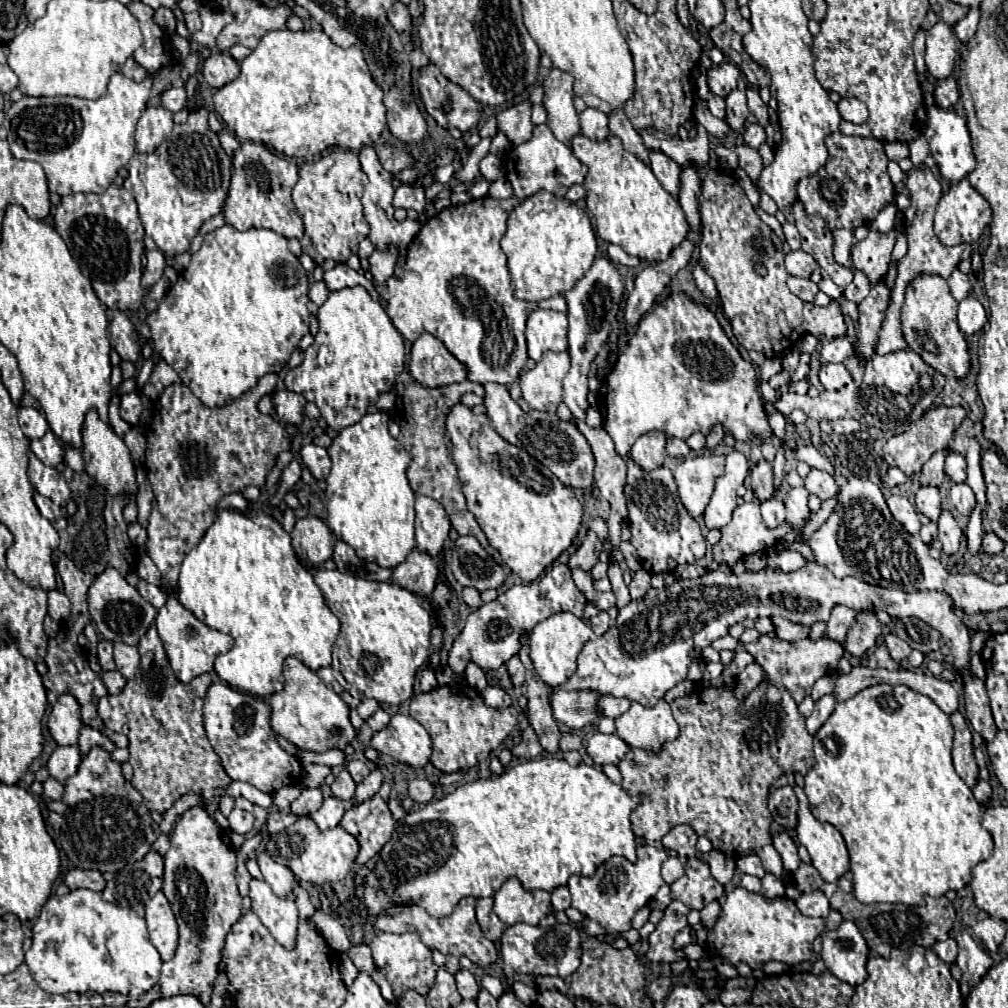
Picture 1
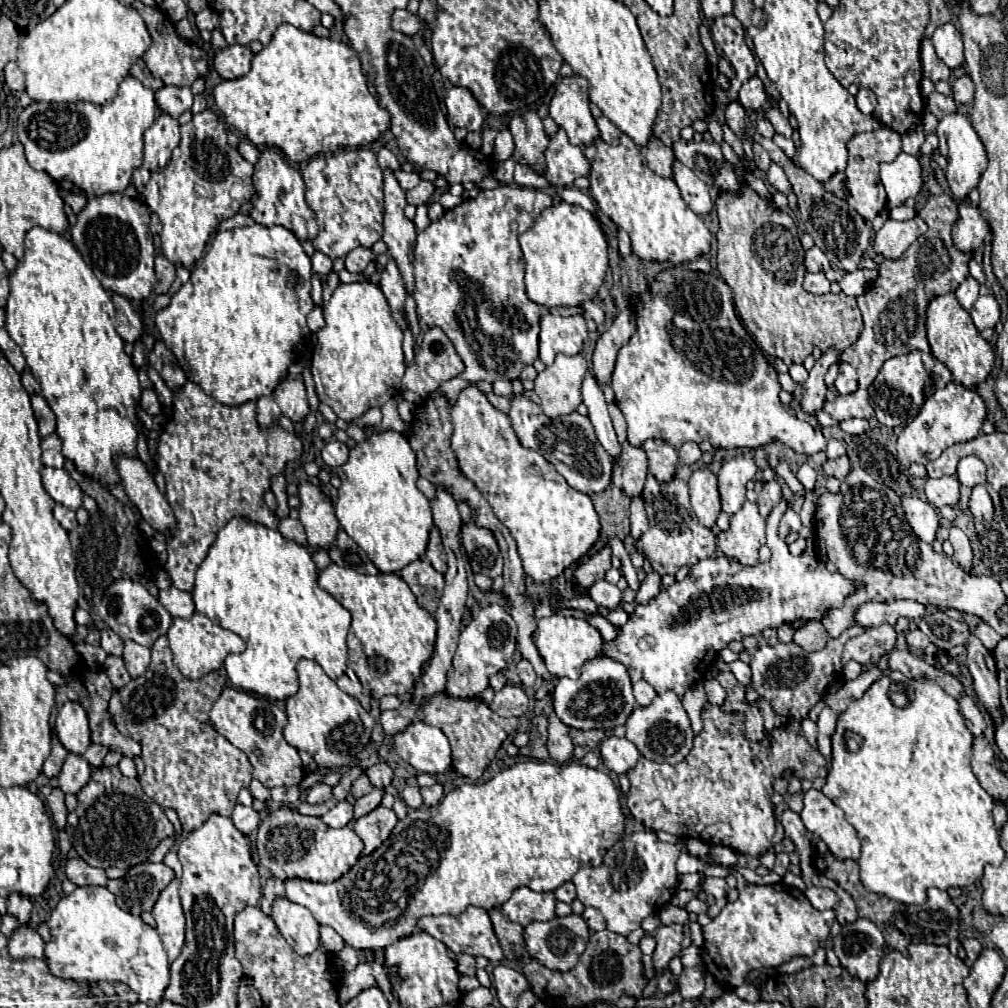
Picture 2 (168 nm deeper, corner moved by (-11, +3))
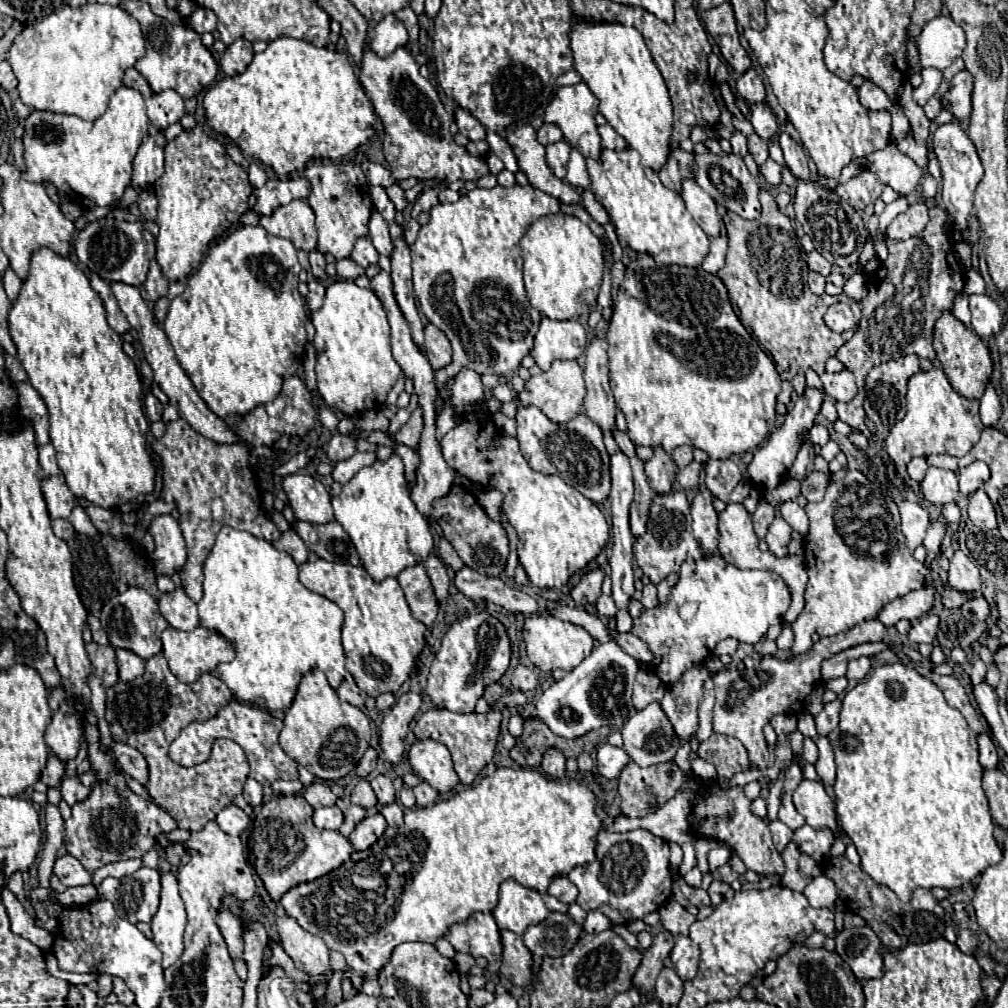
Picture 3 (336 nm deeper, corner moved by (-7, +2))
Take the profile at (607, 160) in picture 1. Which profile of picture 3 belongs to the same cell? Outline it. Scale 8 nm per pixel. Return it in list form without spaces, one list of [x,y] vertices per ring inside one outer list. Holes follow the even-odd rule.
[[[601,150],[601,158],[587,158],[591,192],[613,220],[615,232],[639,254],[649,254],[657,264],[699,266],[709,252],[707,234],[685,210],[683,198],[665,188],[651,168],[641,164],[637,150]]]

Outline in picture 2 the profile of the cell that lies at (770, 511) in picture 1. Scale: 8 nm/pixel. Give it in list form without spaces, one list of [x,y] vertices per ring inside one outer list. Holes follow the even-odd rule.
[[[789,507],[785,511],[785,515],[781,517],[779,521],[779,537],[785,539],[789,533],[797,533],[801,529],[801,521],[799,521],[799,515]]]

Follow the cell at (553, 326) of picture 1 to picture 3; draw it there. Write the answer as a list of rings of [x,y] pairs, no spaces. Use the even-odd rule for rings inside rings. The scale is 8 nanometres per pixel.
[[[541,318],[539,332],[531,356],[541,370],[547,370],[553,360],[577,360],[585,354],[587,336],[577,320],[549,320]]]

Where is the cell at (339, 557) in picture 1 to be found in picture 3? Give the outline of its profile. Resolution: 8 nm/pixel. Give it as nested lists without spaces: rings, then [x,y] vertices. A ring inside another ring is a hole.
[[[297,522],[297,532],[307,544],[307,548],[313,550],[319,558],[327,562],[345,562],[361,566],[359,554],[339,522],[323,524],[323,528],[309,522]]]

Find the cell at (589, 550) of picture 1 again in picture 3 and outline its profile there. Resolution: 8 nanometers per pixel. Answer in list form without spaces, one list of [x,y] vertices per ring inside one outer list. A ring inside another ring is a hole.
[[[603,568],[589,570],[581,576],[579,584],[571,590],[571,598],[577,606],[595,604],[595,600],[601,596],[601,582],[603,582]]]

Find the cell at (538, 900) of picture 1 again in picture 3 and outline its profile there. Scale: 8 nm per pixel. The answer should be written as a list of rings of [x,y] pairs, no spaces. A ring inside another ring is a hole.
[[[505,880],[499,890],[499,904],[493,916],[499,928],[523,934],[527,926],[539,924],[547,918],[549,910],[537,890],[529,890],[515,880]]]

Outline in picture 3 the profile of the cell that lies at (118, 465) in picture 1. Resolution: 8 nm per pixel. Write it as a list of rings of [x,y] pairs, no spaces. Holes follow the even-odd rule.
[[[171,514],[155,516],[147,530],[155,540],[155,552],[151,554],[151,562],[157,574],[171,576],[179,572],[185,564],[185,540],[177,520]]]

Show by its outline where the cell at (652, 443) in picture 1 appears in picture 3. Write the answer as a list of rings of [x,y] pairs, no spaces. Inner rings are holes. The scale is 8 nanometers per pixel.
[[[653,448],[653,458],[645,462],[645,474],[657,494],[667,494],[671,492],[671,484],[677,474],[677,464],[663,448]]]

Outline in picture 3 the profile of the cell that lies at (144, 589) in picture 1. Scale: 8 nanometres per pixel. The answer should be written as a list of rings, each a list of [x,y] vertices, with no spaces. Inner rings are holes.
[[[175,588],[159,598],[159,610],[165,620],[179,630],[193,630],[199,626],[197,618],[197,604],[185,594],[183,588]]]

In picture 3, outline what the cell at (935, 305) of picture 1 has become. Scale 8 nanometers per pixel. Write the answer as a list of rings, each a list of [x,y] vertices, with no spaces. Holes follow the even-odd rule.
[[[943,312],[933,330],[933,348],[951,386],[965,398],[981,398],[993,372],[989,348],[981,342],[981,338],[973,330],[969,330],[961,320],[957,320],[951,312]]]

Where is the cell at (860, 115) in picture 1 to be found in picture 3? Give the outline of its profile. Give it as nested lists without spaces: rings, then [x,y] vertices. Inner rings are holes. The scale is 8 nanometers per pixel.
[[[865,80],[859,88],[859,102],[867,110],[891,110],[891,106],[893,106],[893,102],[885,96],[885,92],[869,80]]]

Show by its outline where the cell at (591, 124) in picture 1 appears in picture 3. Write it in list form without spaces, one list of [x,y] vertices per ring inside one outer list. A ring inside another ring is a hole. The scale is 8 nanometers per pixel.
[[[609,124],[599,126],[599,134],[601,134],[601,146],[603,148],[611,148],[611,150],[623,150],[623,148],[627,148],[627,142]]]

